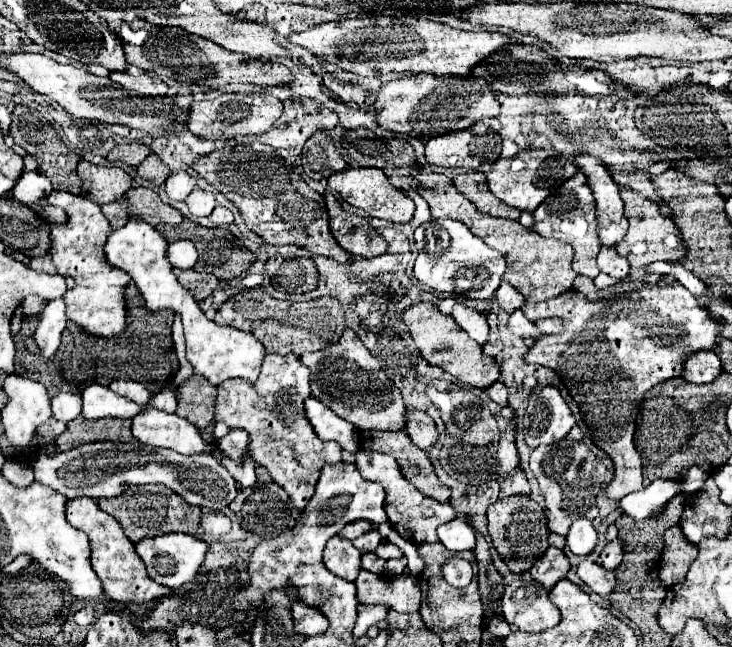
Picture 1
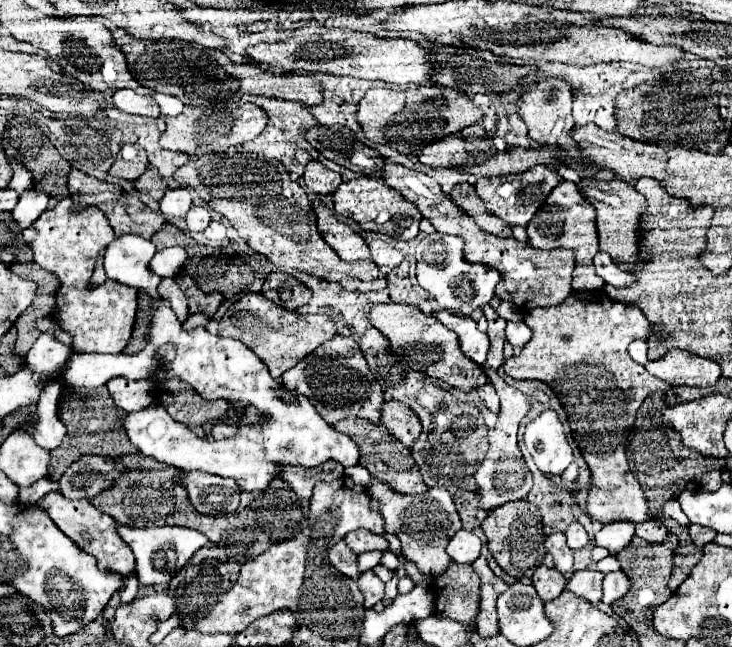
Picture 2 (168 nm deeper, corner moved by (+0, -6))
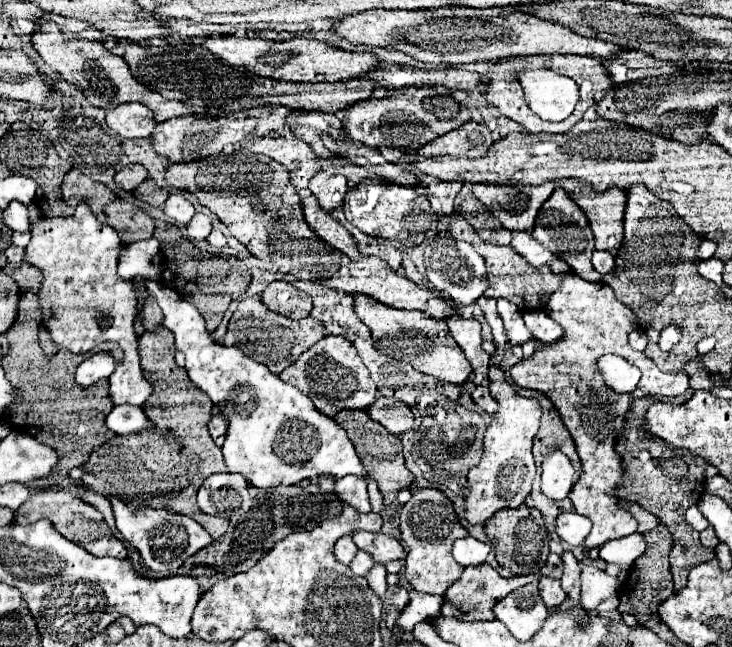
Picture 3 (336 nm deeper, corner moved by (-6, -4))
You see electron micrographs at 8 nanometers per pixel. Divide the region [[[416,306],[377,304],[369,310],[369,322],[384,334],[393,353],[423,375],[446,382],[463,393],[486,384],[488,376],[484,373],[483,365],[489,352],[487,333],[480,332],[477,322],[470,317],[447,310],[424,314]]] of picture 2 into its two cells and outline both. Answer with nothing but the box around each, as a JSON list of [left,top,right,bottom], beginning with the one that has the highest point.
[[369,303,488,393],[433,310,489,367]]

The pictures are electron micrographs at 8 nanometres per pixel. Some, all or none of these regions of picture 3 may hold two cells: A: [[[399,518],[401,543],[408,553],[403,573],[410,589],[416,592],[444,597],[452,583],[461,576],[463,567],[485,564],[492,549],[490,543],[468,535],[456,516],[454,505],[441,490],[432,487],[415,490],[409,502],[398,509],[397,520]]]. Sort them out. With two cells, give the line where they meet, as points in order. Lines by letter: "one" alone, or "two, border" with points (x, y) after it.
A: two, border (467, 535), (458, 538), (453, 543), (451, 549), (452, 556), (463, 566)

